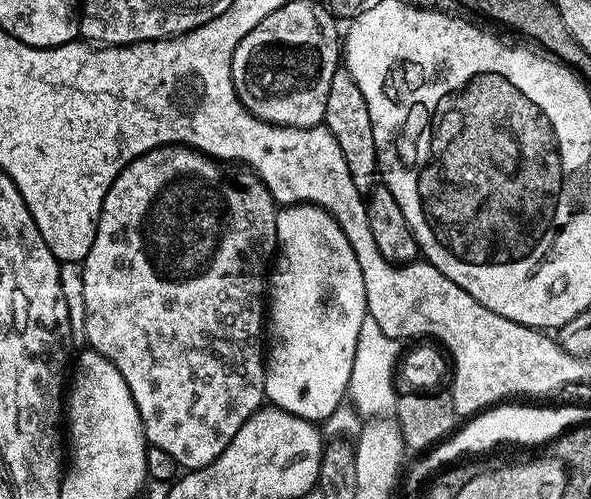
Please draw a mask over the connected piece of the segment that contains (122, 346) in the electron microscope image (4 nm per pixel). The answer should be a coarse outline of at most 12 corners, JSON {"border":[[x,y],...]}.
{"border":[[132,160],[83,268],[149,445],[212,464],[266,397],[274,198]]}

